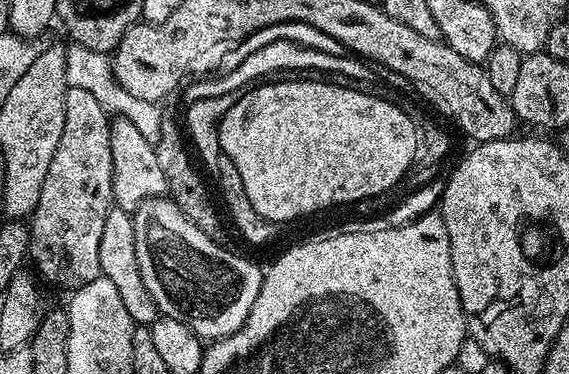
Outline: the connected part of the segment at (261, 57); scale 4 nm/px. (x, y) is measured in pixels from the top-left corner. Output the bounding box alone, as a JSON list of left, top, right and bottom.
[182,40,375,106]

